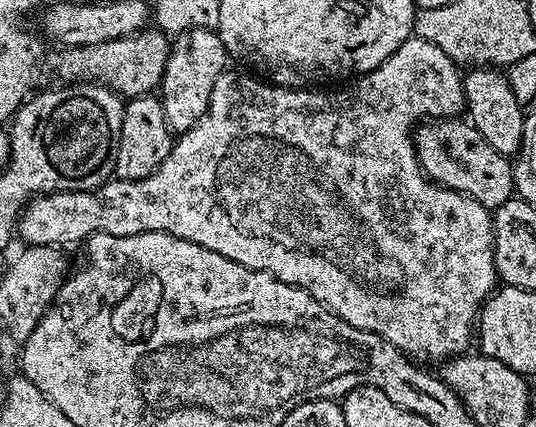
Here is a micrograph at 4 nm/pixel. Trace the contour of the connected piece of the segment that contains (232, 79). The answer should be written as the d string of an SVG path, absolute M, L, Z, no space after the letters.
M412 37L404 41L384 63L377 65L377 69L340 86L343 87L340 91L276 87L274 83L264 81L254 74L246 74L228 69L221 73L221 77L217 77L217 85L213 85L213 93L209 97L209 109L193 129L182 132L172 142L169 157L161 161L161 165L152 175L144 179L115 177L93 191L54 191L52 195L36 195L24 207L23 214L19 217L18 238L23 238L23 243L30 246L59 247L63 243L82 244L97 231L110 235L136 235L146 231L169 233L173 237L205 245L205 249L213 249L221 253L221 257L229 257L229 261L237 261L237 265L245 265L251 271L264 271L289 285L300 287L311 294L321 306L329 308L337 318L344 319L357 329L379 335L408 357L419 361L446 361L464 354L470 343L472 346L473 332L476 330L483 304L491 298L497 287L493 215L488 207L481 205L473 197L431 182L424 175L419 158L415 156L413 138L413 128L420 121L449 119L464 110L463 75L454 60L437 45Z

